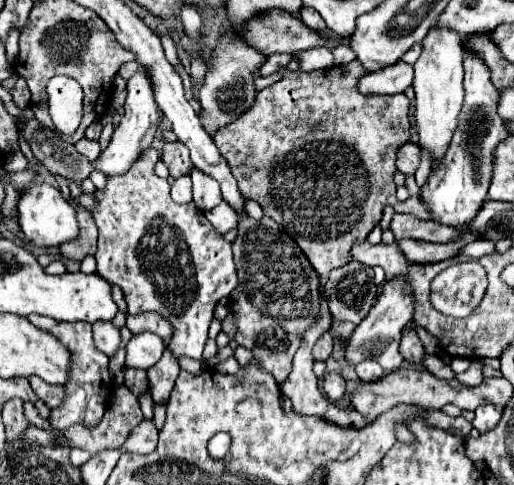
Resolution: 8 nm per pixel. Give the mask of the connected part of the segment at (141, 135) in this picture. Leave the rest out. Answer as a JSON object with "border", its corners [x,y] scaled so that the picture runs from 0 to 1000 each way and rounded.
{"border":[[[270,140],[270,148],[247,169],[247,210],[243,210],[243,235],[235,243],[235,256],[224,264],[212,301],[181,334],[181,351],[200,355],[204,363],[243,359],[267,334],[267,322],[274,322],[274,313],[282,313],[294,301],[298,280],[313,256],[313,239],[317,239],[317,231],[305,223],[294,169],[290,169],[282,144]]]}

